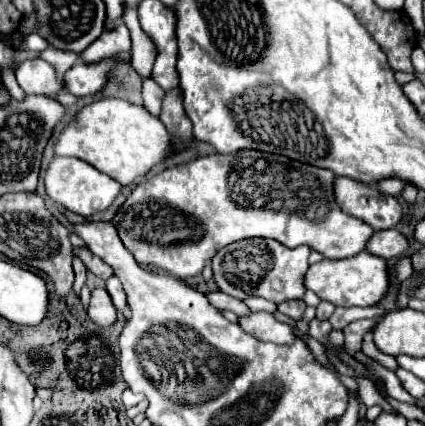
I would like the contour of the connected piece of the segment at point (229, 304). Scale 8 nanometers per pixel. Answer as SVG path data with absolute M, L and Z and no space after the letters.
M215 290L215 292L209 292L207 298L209 298L209 302L211 302L217 310L231 310L231 312L235 312L237 316L245 316L245 314L249 314L247 306L245 306L241 300L233 298L233 296L225 294L225 292Z

